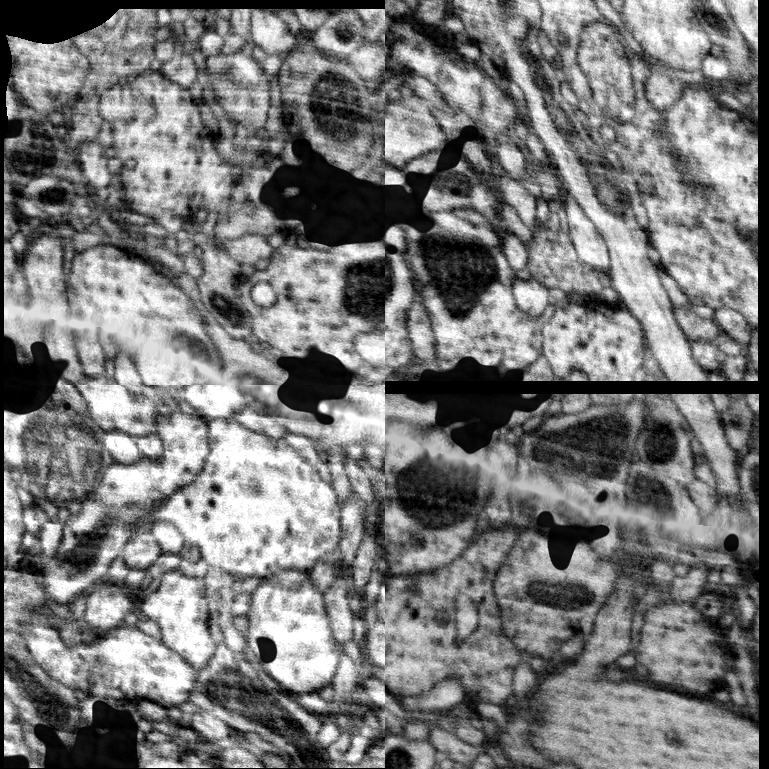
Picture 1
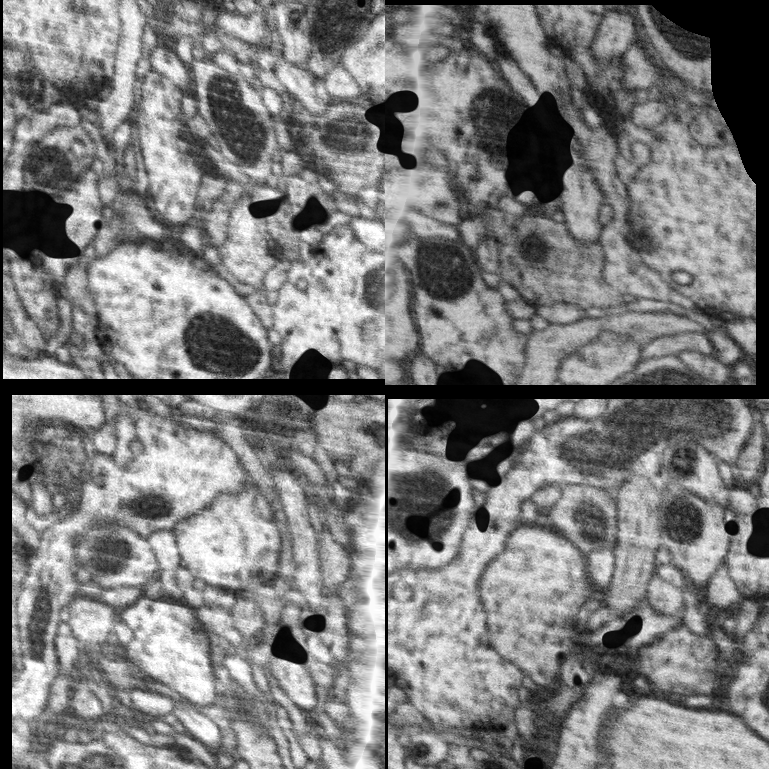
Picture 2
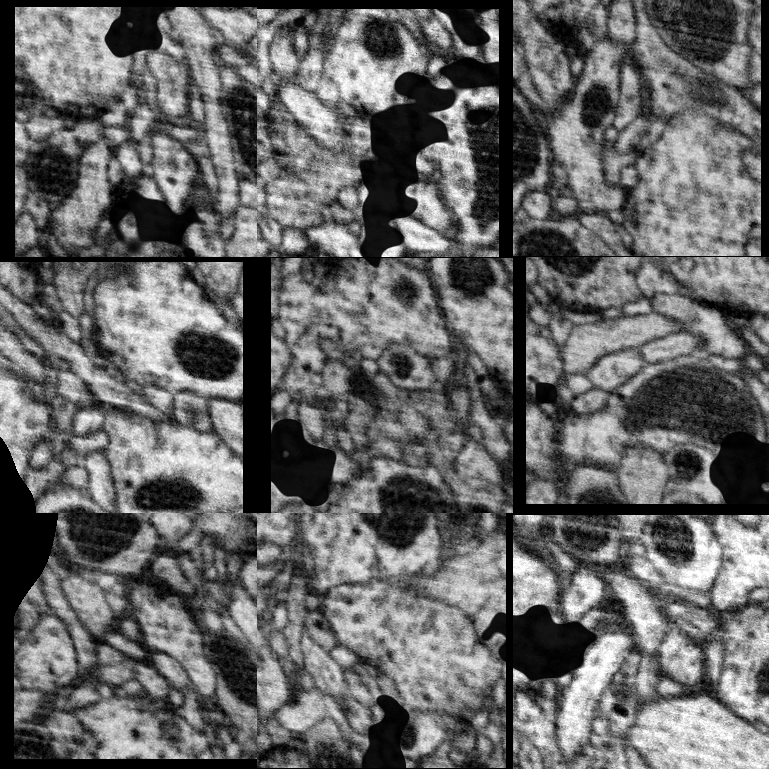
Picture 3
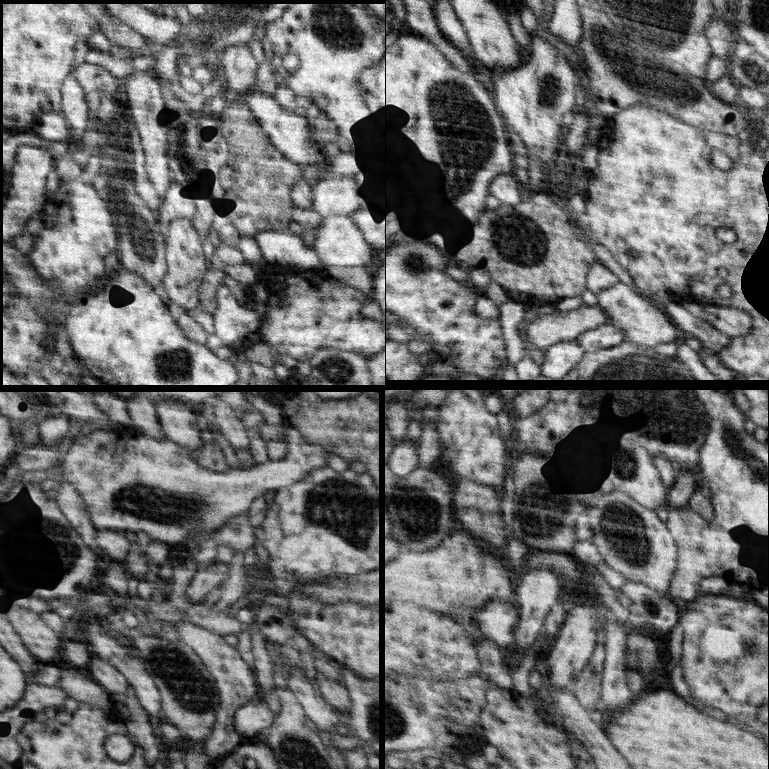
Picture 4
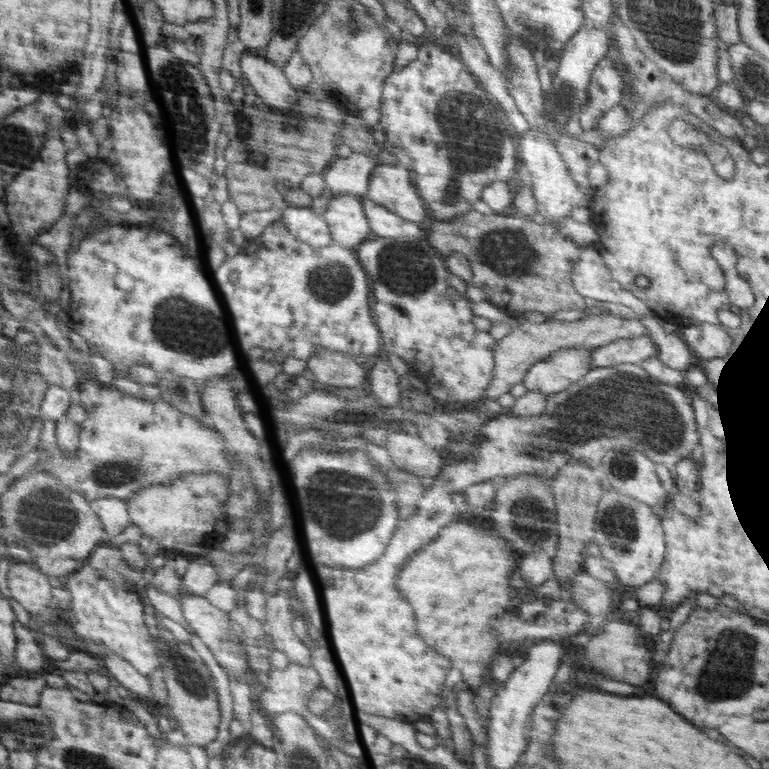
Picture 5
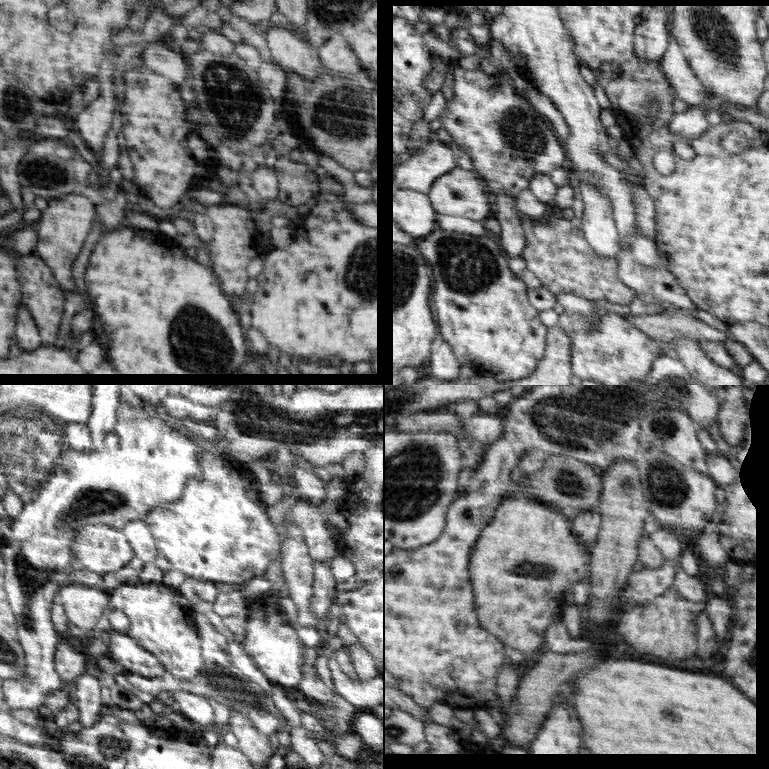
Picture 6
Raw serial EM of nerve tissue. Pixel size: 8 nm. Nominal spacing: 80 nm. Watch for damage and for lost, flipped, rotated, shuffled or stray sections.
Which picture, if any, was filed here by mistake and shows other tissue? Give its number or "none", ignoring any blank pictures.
none

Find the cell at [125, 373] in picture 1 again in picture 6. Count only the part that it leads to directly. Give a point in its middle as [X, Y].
[106, 400]

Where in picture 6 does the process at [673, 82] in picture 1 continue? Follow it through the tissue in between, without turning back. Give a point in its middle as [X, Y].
[691, 125]

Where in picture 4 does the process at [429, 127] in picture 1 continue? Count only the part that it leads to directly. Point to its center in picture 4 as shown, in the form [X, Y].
[337, 195]

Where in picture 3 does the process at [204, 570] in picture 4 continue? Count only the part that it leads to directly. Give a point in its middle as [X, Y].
[256, 575]

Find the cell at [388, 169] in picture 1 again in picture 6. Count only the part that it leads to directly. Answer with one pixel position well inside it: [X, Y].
[414, 212]

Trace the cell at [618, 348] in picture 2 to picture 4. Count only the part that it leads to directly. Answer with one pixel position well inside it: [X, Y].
[559, 359]

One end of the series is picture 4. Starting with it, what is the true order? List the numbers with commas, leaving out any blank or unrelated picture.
4, 3, 5, 2, 6, 1

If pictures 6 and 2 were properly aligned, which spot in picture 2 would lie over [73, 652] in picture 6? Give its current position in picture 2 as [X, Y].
[75, 666]

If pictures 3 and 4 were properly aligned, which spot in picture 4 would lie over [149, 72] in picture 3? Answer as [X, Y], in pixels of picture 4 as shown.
[83, 83]

